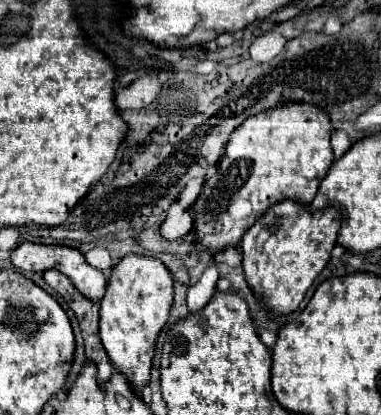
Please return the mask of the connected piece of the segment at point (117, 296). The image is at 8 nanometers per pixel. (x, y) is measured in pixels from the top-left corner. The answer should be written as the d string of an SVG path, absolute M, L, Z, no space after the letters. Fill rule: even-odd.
M126 255L108 279L108 289L100 301L100 339L118 373L126 375L132 391L142 397L142 389L150 381L156 339L170 317L172 307L172 275L158 259L144 255Z

